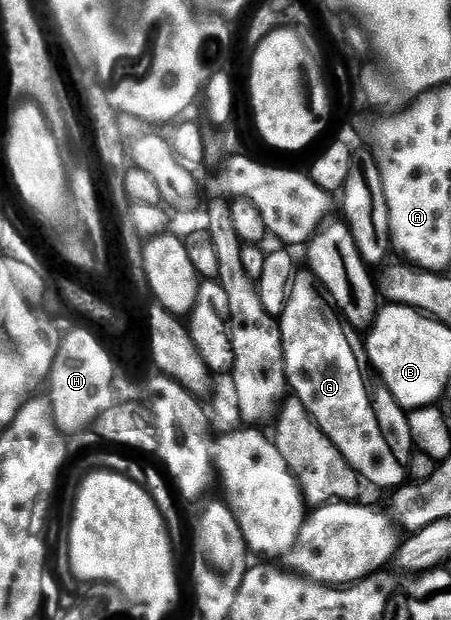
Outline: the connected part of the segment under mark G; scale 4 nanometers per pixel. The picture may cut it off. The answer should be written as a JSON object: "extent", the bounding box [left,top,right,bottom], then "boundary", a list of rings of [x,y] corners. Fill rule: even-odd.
{"extent":[280,270,408,490],"boundary":[[[302,270],[295,275],[280,323],[289,391],[310,411],[320,430],[324,430],[336,450],[344,454],[346,461],[367,485],[375,484],[389,490],[403,487],[408,480],[405,465],[403,468],[382,433],[362,378],[358,356],[354,353],[354,344],[350,341],[351,333],[313,272]]]}

